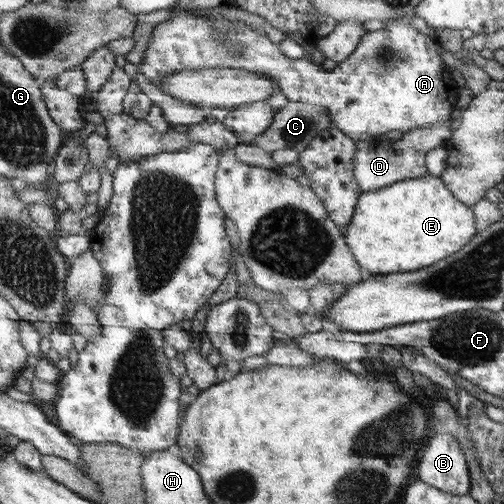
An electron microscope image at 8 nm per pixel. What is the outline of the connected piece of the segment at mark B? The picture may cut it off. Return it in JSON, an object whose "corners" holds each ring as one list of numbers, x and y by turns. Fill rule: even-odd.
{"corners":[[431,433,426,446,427,450,422,449,419,452,414,476,435,488,441,489,443,492,457,496,467,495,471,490,472,480,469,474,468,460,461,445,459,445,459,441,453,435]]}

